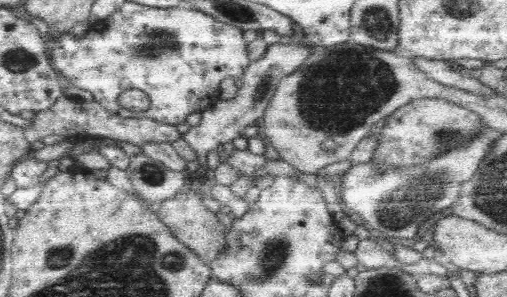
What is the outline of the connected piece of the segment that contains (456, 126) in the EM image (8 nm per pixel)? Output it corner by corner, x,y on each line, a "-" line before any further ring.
440,98
411,100
409,104
397,108
393,114
386,117
385,126
379,133
379,144
375,146
371,161
377,163
381,169
397,165
401,167
424,165
435,155
474,139
486,127
476,112
446,100

